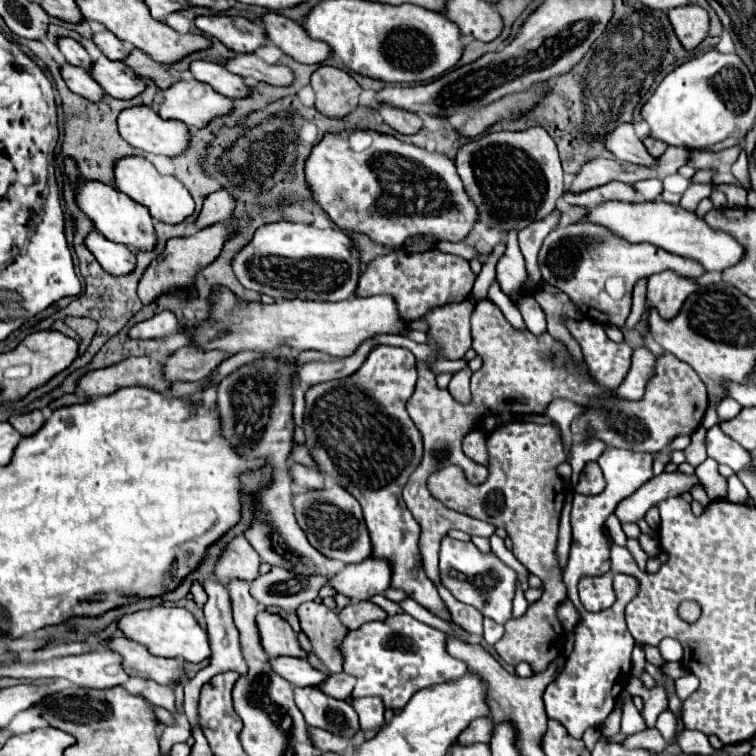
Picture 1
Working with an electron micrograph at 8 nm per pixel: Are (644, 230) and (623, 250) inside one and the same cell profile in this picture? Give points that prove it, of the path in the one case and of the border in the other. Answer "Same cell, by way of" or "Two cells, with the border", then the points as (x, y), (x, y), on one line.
Two cells, with the border (595, 223), (607, 226), (607, 229), (610, 229), (613, 233), (620, 234), (627, 241), (651, 243), (651, 245), (659, 246), (661, 249), (676, 255)

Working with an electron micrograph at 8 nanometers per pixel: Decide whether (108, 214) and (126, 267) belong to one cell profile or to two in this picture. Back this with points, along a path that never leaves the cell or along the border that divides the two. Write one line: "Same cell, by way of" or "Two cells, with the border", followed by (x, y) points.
Two cells, with the border (95, 229), (109, 241), (125, 245), (125, 247), (136, 252)

